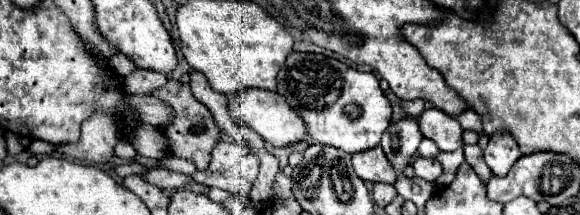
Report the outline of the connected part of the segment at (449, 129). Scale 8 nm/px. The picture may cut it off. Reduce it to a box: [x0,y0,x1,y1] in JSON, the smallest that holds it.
[420,108,464,152]

